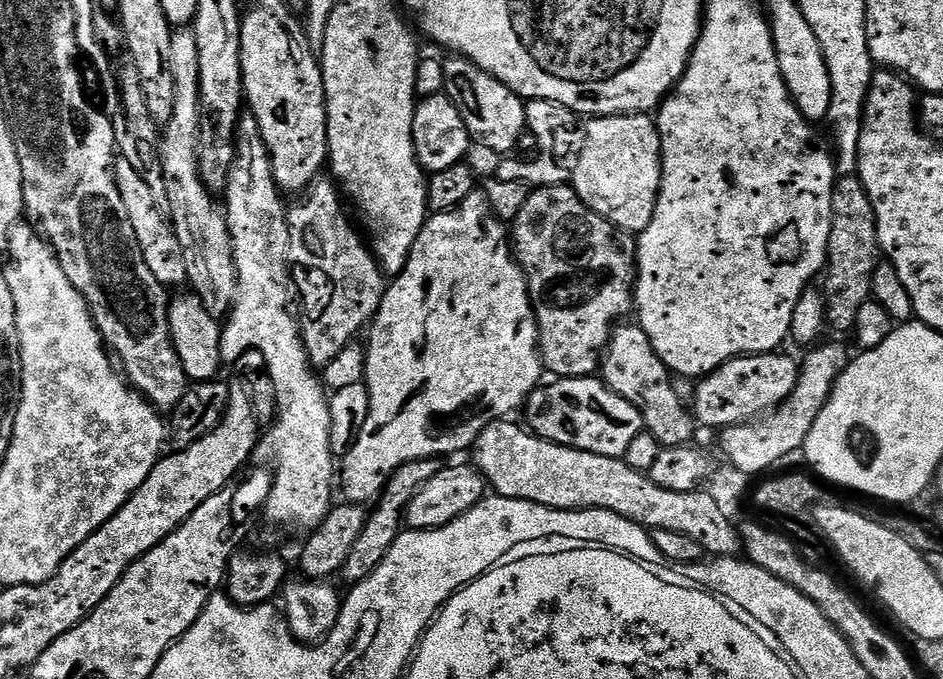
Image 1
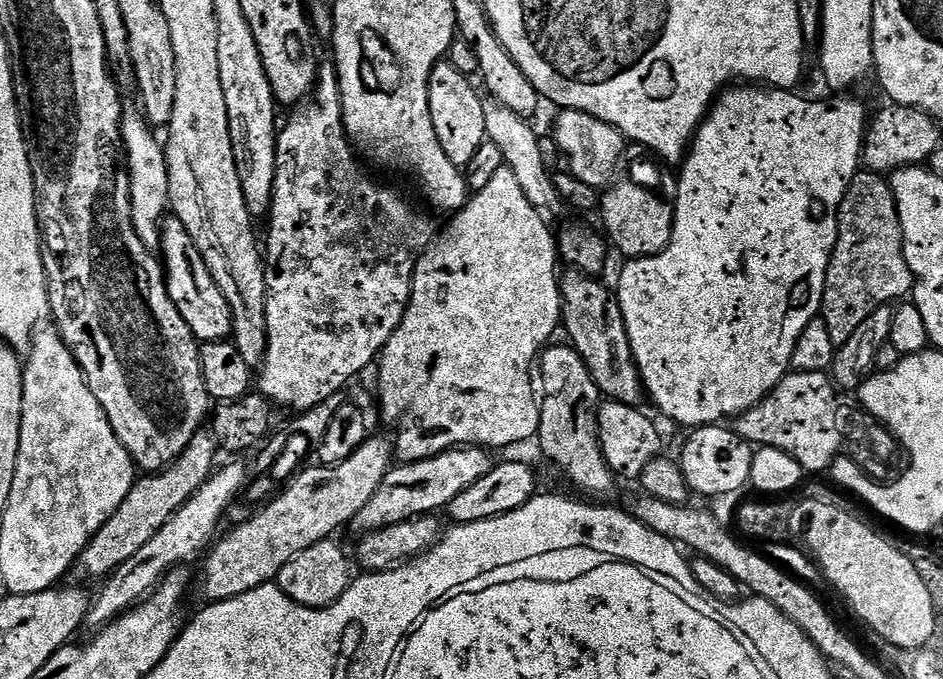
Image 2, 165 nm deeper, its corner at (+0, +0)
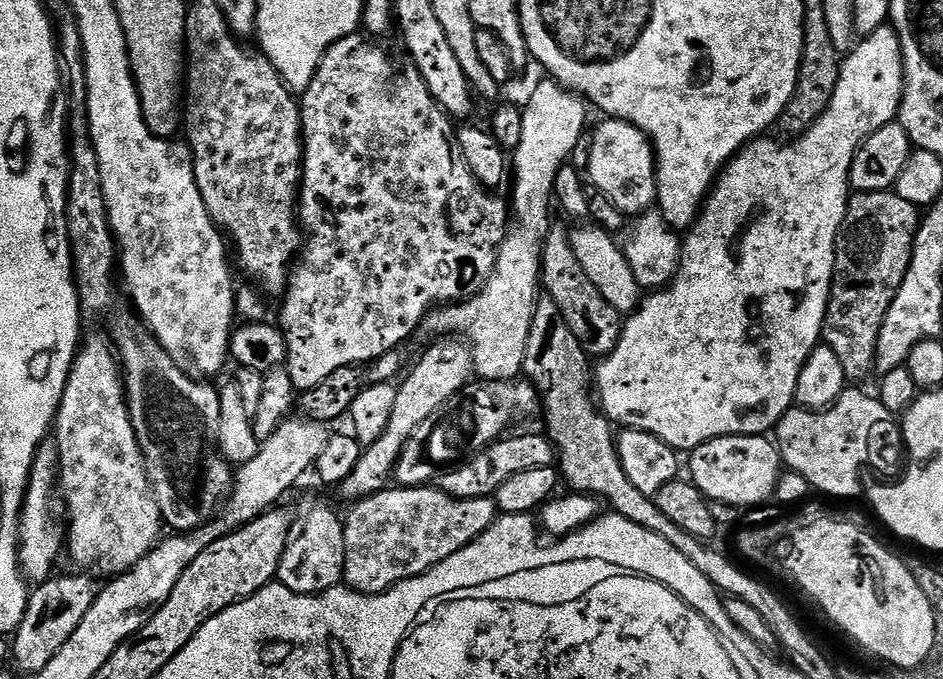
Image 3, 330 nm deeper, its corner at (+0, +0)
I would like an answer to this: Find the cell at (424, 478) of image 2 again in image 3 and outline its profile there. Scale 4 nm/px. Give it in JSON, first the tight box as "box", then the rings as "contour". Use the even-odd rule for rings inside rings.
{"box":[438,435,557,498],"contour":[[[509,435],[486,448],[479,449],[475,453],[476,457],[469,464],[460,464],[457,468],[450,469],[445,476],[443,473],[439,477],[438,487],[454,498],[495,497],[496,491],[502,486],[502,482],[506,482],[506,478],[514,478],[514,474],[522,474],[522,470],[550,468],[557,463],[556,445],[548,439],[547,435],[539,435]]]}

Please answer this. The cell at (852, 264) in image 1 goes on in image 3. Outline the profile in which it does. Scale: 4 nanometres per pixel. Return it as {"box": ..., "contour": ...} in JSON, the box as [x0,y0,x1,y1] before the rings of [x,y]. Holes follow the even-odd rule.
{"box":[822,190,921,382],"contour":[[[895,190],[856,192],[848,197],[848,213],[840,227],[840,237],[836,239],[836,261],[822,340],[838,354],[849,381],[864,382],[860,380],[873,375],[878,334],[886,310],[890,310],[890,302],[894,302],[906,278],[921,223],[921,209],[906,202]]]}

